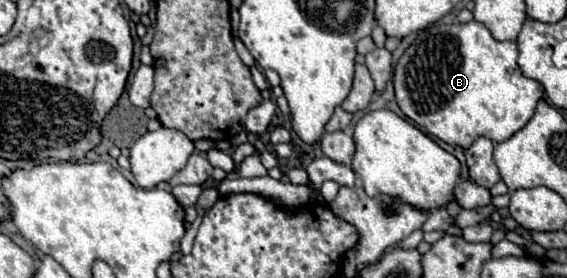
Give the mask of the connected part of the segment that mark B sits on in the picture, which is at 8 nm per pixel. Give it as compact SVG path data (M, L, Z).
M477 20L467 24L433 24L419 32L415 42L405 50L395 66L393 84L397 104L419 128L451 146L469 148L481 136L493 142L503 142L529 122L537 102L543 98L541 84L521 74L517 54L519 50L515 42L495 40L487 26Z

